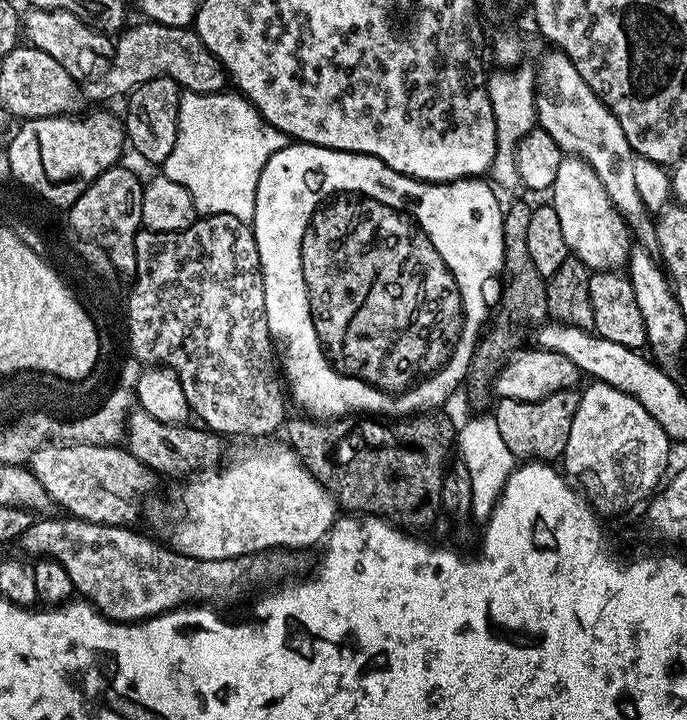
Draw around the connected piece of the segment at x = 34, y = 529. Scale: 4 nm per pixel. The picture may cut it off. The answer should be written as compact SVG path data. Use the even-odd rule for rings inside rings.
M48 518L33 519L30 530L20 536L19 547L24 547L29 557L58 561L66 574L70 574L73 589L101 614L117 622L149 620L152 616L171 612L173 608L228 600L238 595L244 584L251 580L280 576L284 568L292 564L293 553L288 550L261 552L229 560L199 560L175 552L159 539L139 536L128 526L95 524L75 518L44 519Z

